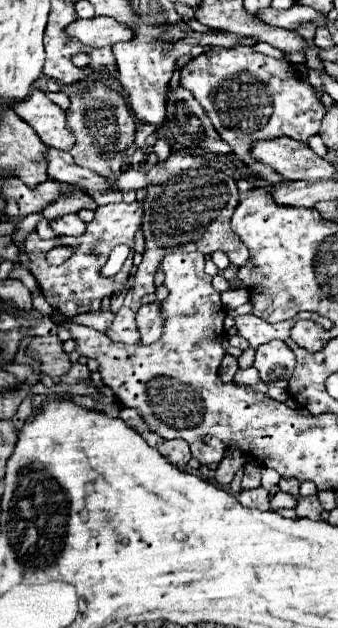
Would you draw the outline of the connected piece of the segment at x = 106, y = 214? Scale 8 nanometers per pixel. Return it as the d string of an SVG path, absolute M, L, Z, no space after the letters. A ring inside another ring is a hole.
M119 202L119 204L107 204L107 206L99 206L95 210L95 218L87 224L87 232L79 238L61 238L55 236L51 240L43 240L37 236L37 232L33 230L27 238L25 238L25 246L21 248L23 254L29 256L31 260L31 274L35 276L39 290L43 292L45 300L63 316L67 318L75 318L79 314L91 312L91 310L99 310L101 308L101 300L107 294L115 294L119 292L121 284L127 282L127 278L131 276L131 266L133 266L133 258L129 256L125 266L121 268L121 272L113 278L105 278L101 276L101 268L105 266L111 250L117 244L127 244L129 248L133 248L133 236L141 226L141 218L143 218L143 206L139 202L127 204L127 202ZM59 244L69 244L75 248L75 254L63 262L61 266L51 266L45 260L45 254L59 246Z

